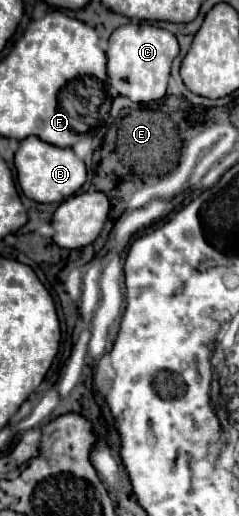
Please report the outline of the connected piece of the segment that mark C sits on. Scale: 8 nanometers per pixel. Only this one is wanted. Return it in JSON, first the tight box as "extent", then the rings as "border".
{"extent":[107,22,179,102],"border":[[[131,22],[117,28],[109,38],[107,50],[107,76],[109,86],[131,102],[153,102],[161,100],[167,92],[167,80],[171,62],[179,54],[177,38],[157,26],[145,22]]]}

